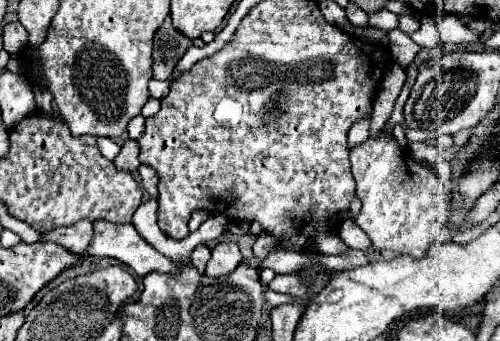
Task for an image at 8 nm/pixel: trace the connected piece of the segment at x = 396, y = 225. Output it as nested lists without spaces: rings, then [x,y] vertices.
[[[380,132],[378,136],[370,136],[366,142],[356,144],[350,150],[350,164],[352,164],[352,176],[356,180],[356,194],[362,200],[362,210],[356,218],[356,224],[368,234],[376,250],[390,250],[396,254],[408,254],[420,258],[432,242],[452,240],[454,230],[448,226],[450,196],[444,184],[424,162],[416,160],[408,152],[408,148],[402,148],[394,136]]]

